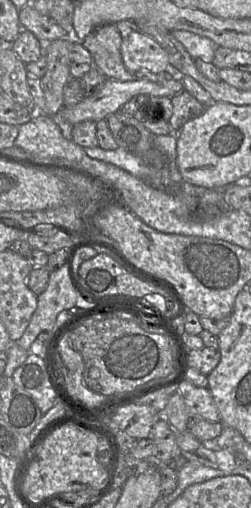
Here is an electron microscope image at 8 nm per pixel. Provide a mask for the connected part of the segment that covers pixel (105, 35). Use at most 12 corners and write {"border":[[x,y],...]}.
{"border":[[103,24],[82,41],[94,66],[108,79],[166,82],[162,73],[132,72],[122,60],[116,24]]}

